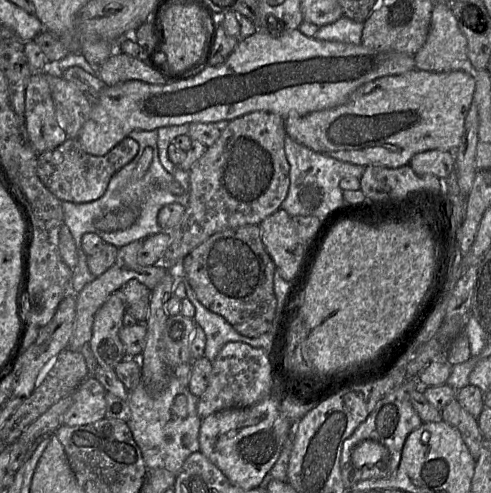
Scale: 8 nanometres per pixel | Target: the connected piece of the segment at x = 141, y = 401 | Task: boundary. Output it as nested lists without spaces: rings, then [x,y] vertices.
[[[171,368],[171,371],[172,374],[168,385],[160,392],[148,392],[144,386],[142,377],[139,385],[135,389],[129,390],[129,396],[126,402],[131,410],[132,416],[127,424],[142,452],[147,468],[164,468],[177,476],[185,460],[192,453],[200,451],[199,432],[203,419],[201,419],[197,413],[199,397],[193,395],[188,387],[181,385],[174,373],[174,368]]]

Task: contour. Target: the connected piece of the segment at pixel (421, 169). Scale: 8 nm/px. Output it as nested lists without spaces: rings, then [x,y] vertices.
[[[429,150],[415,154],[409,165],[419,175],[433,174],[446,179],[455,169],[455,154],[447,150]]]

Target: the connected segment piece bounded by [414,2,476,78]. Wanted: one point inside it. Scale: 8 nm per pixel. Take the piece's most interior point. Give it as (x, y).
(445, 49)

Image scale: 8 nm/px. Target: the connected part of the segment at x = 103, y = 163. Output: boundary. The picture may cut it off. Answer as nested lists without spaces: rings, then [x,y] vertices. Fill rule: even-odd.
[[[127,136],[106,155],[93,156],[83,149],[77,138],[68,138],[55,149],[39,154],[37,175],[44,186],[61,201],[93,202],[104,195],[112,176],[131,162],[138,151],[139,144]]]

